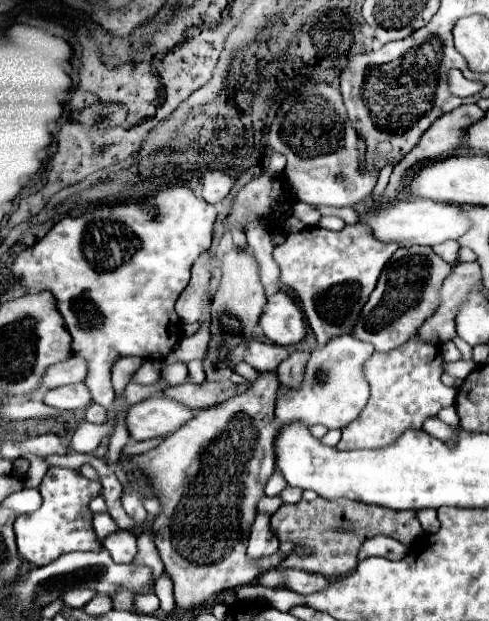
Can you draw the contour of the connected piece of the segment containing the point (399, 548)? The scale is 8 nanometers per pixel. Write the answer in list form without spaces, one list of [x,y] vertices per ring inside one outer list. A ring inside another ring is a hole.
[[[373,537],[369,541],[365,541],[365,545],[361,547],[359,551],[359,559],[365,559],[365,557],[371,557],[371,555],[377,555],[377,557],[385,557],[385,559],[401,559],[407,555],[407,547],[401,545],[399,541],[395,539],[389,539],[389,537]]]

